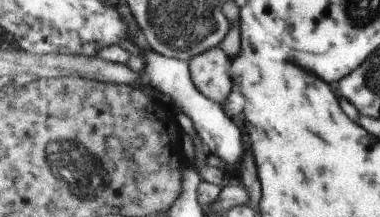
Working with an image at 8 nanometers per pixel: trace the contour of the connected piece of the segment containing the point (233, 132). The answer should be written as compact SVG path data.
M149 46L147 49L141 48L141 55L145 60L143 73L146 80L154 89L170 96L173 114L181 113L191 120L204 148L209 155L215 154L220 159L221 167L228 164L234 169L239 169L244 162L245 154L241 130L233 119L225 115L222 105L211 102L193 86L189 65L186 62L163 56Z

